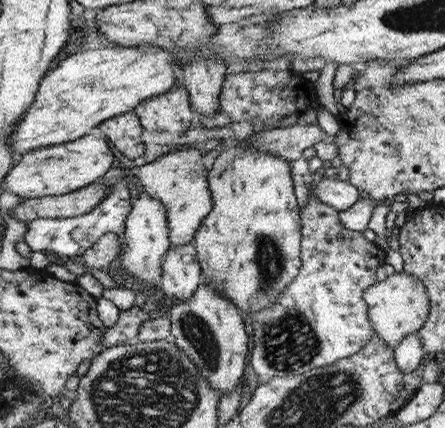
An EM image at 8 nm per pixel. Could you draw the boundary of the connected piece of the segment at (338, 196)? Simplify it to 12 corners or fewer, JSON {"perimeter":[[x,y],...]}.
{"perimeter":[[340,156],[327,164],[341,175],[316,177],[309,196],[337,212],[348,210],[362,193],[345,177]]}

